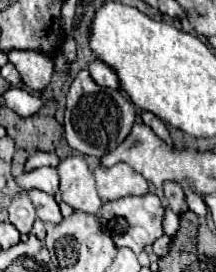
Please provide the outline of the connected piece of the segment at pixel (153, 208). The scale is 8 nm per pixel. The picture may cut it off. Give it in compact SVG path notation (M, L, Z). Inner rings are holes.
M147 192L145 196L125 196L115 202L107 202L101 208L101 220L111 230L117 246L127 246L135 254L143 252L145 246L151 246L157 238L163 236L163 214L165 208L157 194Z

